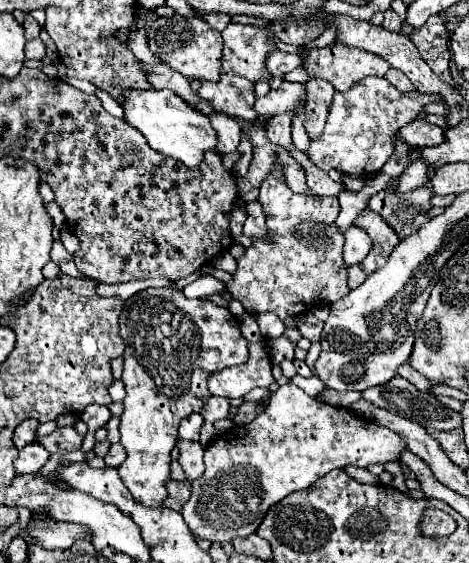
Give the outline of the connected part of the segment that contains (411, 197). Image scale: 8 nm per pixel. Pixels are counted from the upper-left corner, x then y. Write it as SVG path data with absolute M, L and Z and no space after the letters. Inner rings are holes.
M430 187L410 191L408 195L396 195L396 193L386 195L386 191L380 191L370 197L368 207L378 215L382 215L400 237L406 237L430 219L426 215L432 209L430 197L432 197Z

